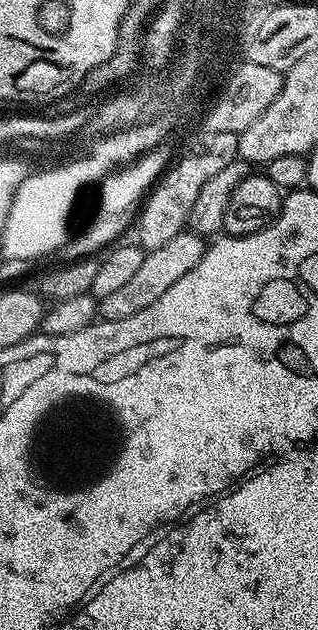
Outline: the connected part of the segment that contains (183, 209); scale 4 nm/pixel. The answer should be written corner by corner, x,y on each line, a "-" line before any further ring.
217,132
207,141
206,147
208,149
204,153
183,157
179,162
176,160
147,194
137,218
137,244
140,249
150,251
165,247
169,239
187,229
189,211
193,211
193,203
201,192
201,187
205,187
205,183
212,175
217,175
217,171
224,169
230,161
236,160
239,152
239,134

